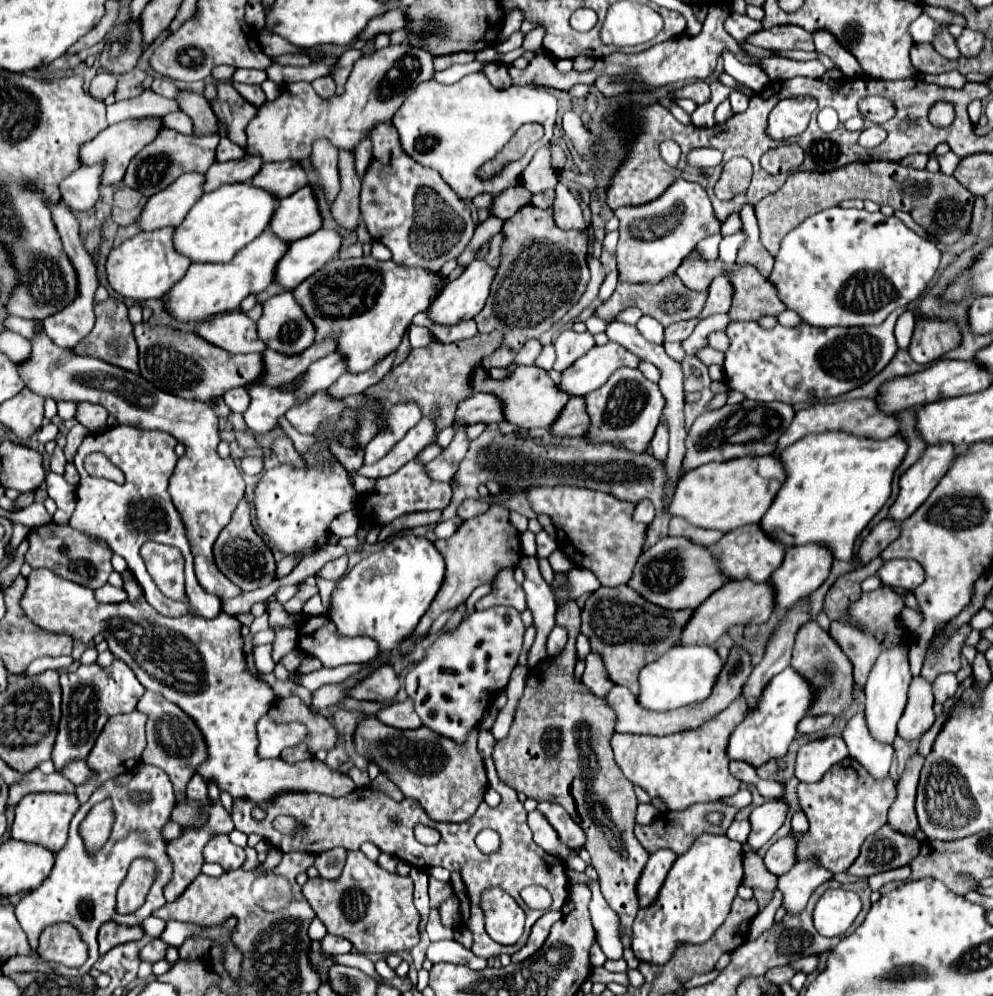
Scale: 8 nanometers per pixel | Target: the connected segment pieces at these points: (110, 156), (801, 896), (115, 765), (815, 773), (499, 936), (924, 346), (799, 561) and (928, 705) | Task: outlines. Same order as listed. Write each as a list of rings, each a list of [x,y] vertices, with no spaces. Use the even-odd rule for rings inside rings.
[[[132,118],[132,120],[118,122],[114,126],[108,126],[92,142],[86,142],[80,148],[80,162],[84,166],[102,164],[104,166],[102,184],[116,184],[116,182],[120,182],[124,178],[126,166],[130,164],[130,160],[134,158],[134,154],[138,154],[138,150],[142,150],[144,146],[148,146],[158,136],[158,132],[162,128],[164,128],[162,118]]]
[[[816,856],[798,860],[794,868],[782,876],[778,876],[778,890],[784,894],[784,906],[788,912],[802,912],[810,894],[832,878],[832,872],[822,868]]]
[[[136,710],[136,712],[130,712],[130,714],[112,716],[112,718],[106,722],[106,726],[104,726],[104,730],[100,732],[100,736],[98,736],[98,740],[96,740],[92,752],[90,752],[88,758],[86,758],[88,768],[90,768],[96,776],[92,776],[88,782],[78,784],[78,786],[74,788],[74,794],[76,794],[76,798],[78,798],[82,804],[84,804],[84,802],[90,798],[90,794],[92,794],[98,786],[102,786],[106,780],[130,772],[130,770],[140,762],[142,750],[144,750],[144,746],[146,746],[144,724],[146,724],[146,716],[140,714],[138,710]]]
[[[824,736],[806,742],[796,754],[796,778],[800,782],[818,782],[832,764],[846,756],[848,748],[840,736]]]
[[[488,888],[482,894],[482,912],[486,932],[500,944],[514,944],[524,930],[524,912],[514,898],[500,890]]]
[[[922,318],[916,320],[912,344],[908,348],[910,356],[918,364],[930,364],[942,358],[952,348],[960,346],[962,332],[954,320]]]
[[[792,546],[786,550],[782,566],[772,574],[776,588],[776,608],[790,608],[802,596],[810,596],[824,584],[834,558],[822,546]]]
[[[914,678],[910,686],[908,706],[898,722],[898,736],[906,742],[912,742],[926,734],[936,720],[932,706],[934,706],[932,686],[924,678]]]

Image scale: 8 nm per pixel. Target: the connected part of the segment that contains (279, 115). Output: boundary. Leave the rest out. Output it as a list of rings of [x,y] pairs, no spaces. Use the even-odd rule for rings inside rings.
[[[408,44],[386,46],[370,56],[362,56],[348,76],[344,96],[322,100],[310,82],[288,84],[274,102],[264,102],[256,116],[246,126],[246,152],[260,154],[266,162],[278,162],[280,158],[304,160],[312,152],[316,138],[328,138],[336,148],[354,150],[354,146],[370,136],[370,130],[390,120],[406,96],[426,80],[434,78],[432,56]]]

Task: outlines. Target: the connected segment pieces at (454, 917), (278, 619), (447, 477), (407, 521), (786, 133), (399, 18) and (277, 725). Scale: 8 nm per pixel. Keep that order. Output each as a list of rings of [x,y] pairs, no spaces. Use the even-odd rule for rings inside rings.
[[[450,896],[448,900],[444,900],[444,902],[438,906],[438,912],[440,912],[440,920],[442,920],[442,924],[448,924],[450,928],[456,928],[456,926],[460,924],[458,898],[456,898],[456,896]]]
[[[272,602],[268,606],[268,614],[270,614],[270,628],[282,628],[282,626],[290,626],[290,628],[298,628],[298,622],[302,622],[306,616],[304,614],[290,614],[284,610],[284,606],[280,602]]]
[[[454,424],[454,438],[448,448],[442,450],[440,456],[436,456],[432,462],[426,464],[426,470],[430,478],[440,480],[440,482],[450,482],[452,476],[458,470],[458,464],[466,456],[466,450],[470,446],[470,440],[466,436],[466,426],[464,424]]]
[[[434,510],[434,512],[414,512],[414,514],[406,514],[402,518],[396,518],[394,522],[386,524],[380,532],[378,540],[386,540],[392,534],[400,532],[400,530],[408,530],[408,528],[416,528],[416,526],[428,526],[428,524],[438,524],[442,516],[442,510]]]
[[[796,96],[780,100],[770,112],[768,120],[770,138],[786,140],[802,134],[808,128],[814,110],[816,110],[816,100],[812,96]]]
[[[390,10],[390,12],[386,12],[386,14],[382,14],[382,16],[378,16],[378,18],[372,18],[370,20],[370,26],[366,26],[366,30],[358,36],[360,40],[372,40],[374,36],[378,36],[378,34],[392,34],[392,32],[396,32],[396,30],[400,30],[400,28],[404,28],[406,26],[406,16],[404,16],[404,12],[402,10]]]
[[[262,716],[256,728],[262,758],[280,758],[282,750],[298,746],[308,736],[306,726],[300,722],[274,722],[270,716]]]

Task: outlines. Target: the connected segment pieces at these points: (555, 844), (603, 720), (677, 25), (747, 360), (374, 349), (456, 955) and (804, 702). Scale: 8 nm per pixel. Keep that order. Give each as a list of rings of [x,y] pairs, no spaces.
[[[538,810],[528,814],[528,826],[530,826],[532,834],[534,834],[534,842],[540,848],[544,848],[548,854],[558,856],[560,860],[566,860],[566,858],[570,858],[574,854],[574,848],[560,842],[556,830],[546,822],[544,814],[540,814]]]
[[[576,602],[558,608],[556,624],[568,630],[568,644],[558,656],[550,658],[548,664],[530,668],[510,736],[494,746],[492,758],[502,782],[538,802],[560,804],[586,832],[586,850],[592,858],[592,866],[600,874],[598,882],[606,902],[620,916],[620,940],[626,950],[630,948],[632,922],[640,908],[636,884],[650,854],[634,836],[638,806],[634,784],[626,780],[610,748],[616,714],[610,710],[606,698],[592,694],[592,690],[574,676],[578,660],[576,636],[580,634],[580,608]]]
[[[666,10],[664,30],[662,30],[662,32],[656,36],[656,40],[654,40],[654,42],[650,42],[650,46],[652,46],[652,44],[666,42],[666,40],[670,40],[670,38],[676,38],[676,36],[680,36],[684,30],[686,30],[686,20],[684,20],[684,16],[682,16],[680,12]]]
[[[906,308],[894,310],[880,326],[866,326],[866,328],[818,328],[802,322],[796,328],[786,328],[776,324],[770,330],[760,328],[756,322],[732,322],[726,330],[730,338],[730,348],[726,352],[726,384],[732,390],[742,392],[748,400],[758,402],[784,402],[784,404],[816,404],[828,398],[838,398],[840,394],[846,394],[868,380],[872,380],[878,372],[882,372],[894,354],[898,352],[896,340],[894,340],[894,324]]]
[[[362,256],[328,262],[294,290],[294,298],[314,322],[318,330],[316,342],[336,334],[338,352],[348,358],[348,370],[364,372],[398,348],[412,318],[418,312],[426,312],[430,302],[442,292],[442,280],[444,276],[440,272],[406,268],[392,260],[378,262],[372,256]]]
[[[442,940],[442,942],[432,942],[428,946],[428,960],[432,960],[434,964],[436,962],[460,962],[460,964],[466,964],[470,966],[472,970],[482,970],[488,966],[488,960],[484,958],[478,958],[472,954],[472,950],[460,946],[458,942],[454,940]]]
[[[792,666],[772,678],[772,682],[764,688],[762,698],[758,700],[758,708],[754,712],[746,712],[746,720],[734,730],[728,742],[728,758],[750,762],[752,766],[760,766],[770,758],[782,758],[796,738],[798,722],[808,716],[810,706],[814,704],[814,688],[798,674]]]

